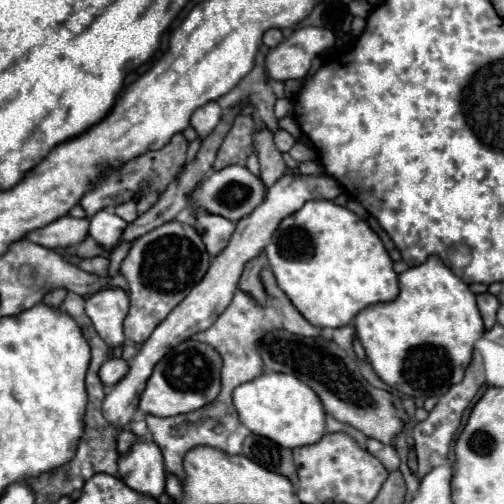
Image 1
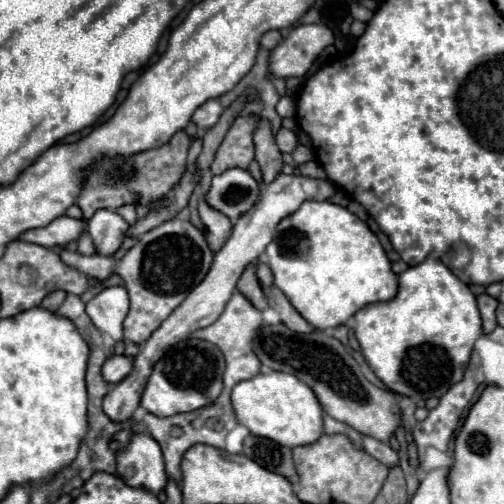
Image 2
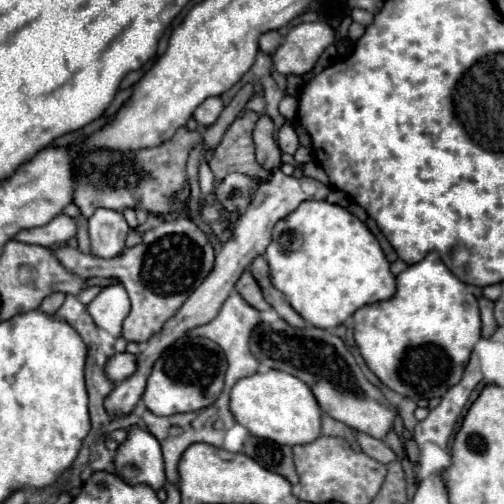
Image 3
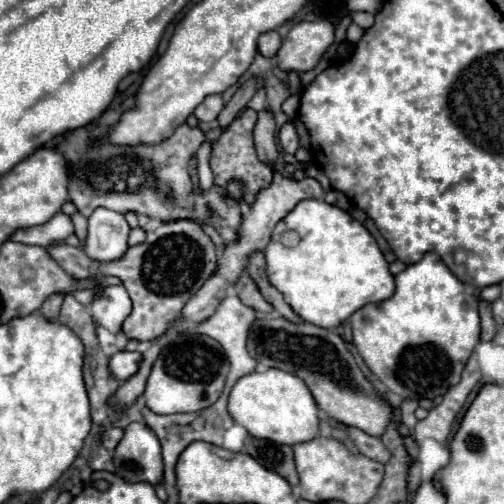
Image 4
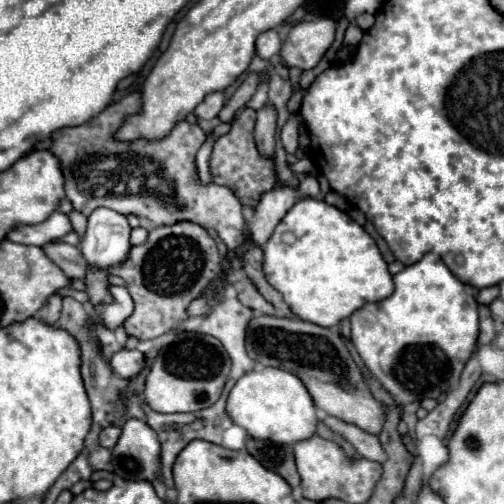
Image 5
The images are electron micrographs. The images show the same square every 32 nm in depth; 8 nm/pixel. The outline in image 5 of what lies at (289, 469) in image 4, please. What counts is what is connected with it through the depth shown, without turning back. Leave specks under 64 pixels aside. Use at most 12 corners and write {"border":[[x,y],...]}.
{"border":[[246,440],[246,450],[292,488],[300,484],[292,446]]}

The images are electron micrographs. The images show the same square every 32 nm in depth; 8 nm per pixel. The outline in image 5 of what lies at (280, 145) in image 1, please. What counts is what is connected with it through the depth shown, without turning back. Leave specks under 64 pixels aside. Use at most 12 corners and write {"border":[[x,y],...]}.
{"border":[[298,116],[282,126],[280,140],[288,154],[298,148]]}

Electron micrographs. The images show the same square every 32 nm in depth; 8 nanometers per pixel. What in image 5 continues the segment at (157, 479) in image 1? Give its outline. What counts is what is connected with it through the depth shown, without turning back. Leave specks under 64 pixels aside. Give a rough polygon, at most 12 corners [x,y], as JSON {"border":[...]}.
{"border":[[128,420],[112,448],[114,472],[156,480],[160,442],[142,420]]}

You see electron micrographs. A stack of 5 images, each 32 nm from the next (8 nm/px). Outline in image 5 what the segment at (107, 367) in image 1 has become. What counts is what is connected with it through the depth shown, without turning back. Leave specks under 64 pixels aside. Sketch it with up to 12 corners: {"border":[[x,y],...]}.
{"border":[[118,350],[110,368],[120,378],[132,378],[144,366],[138,350]]}

